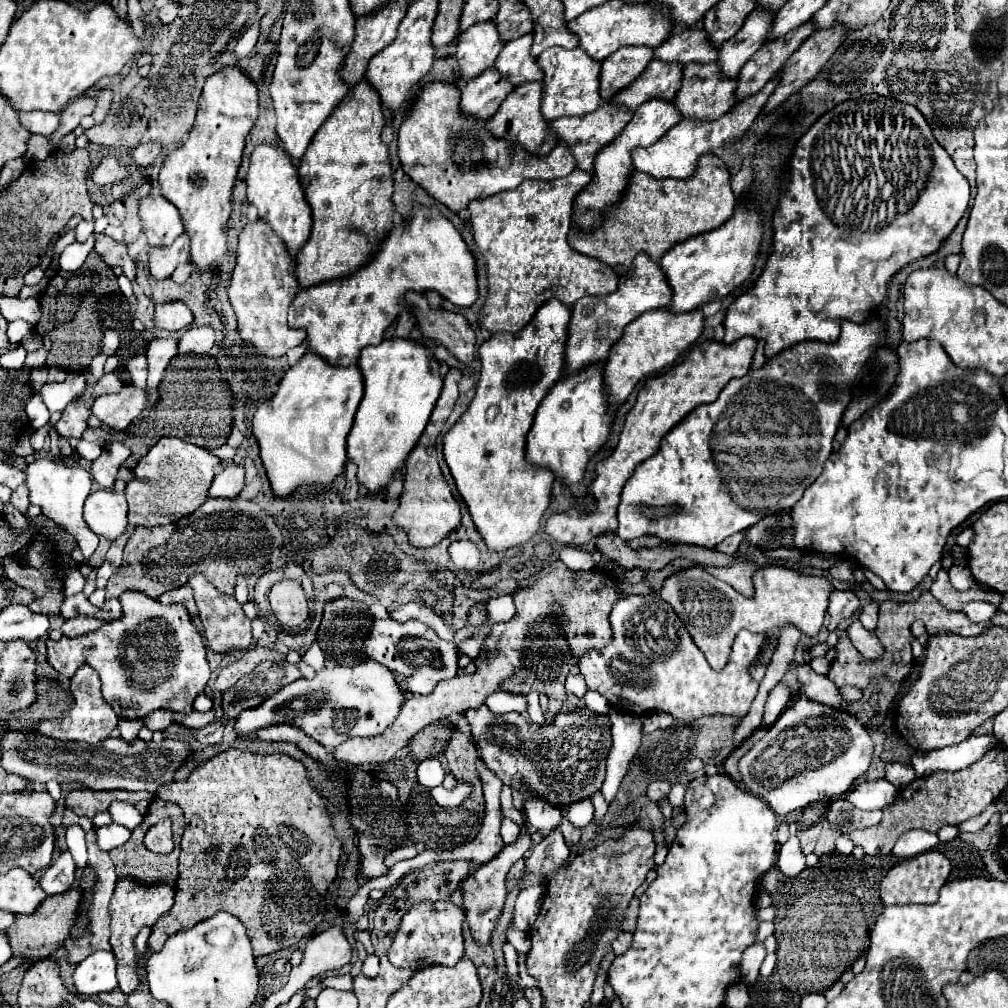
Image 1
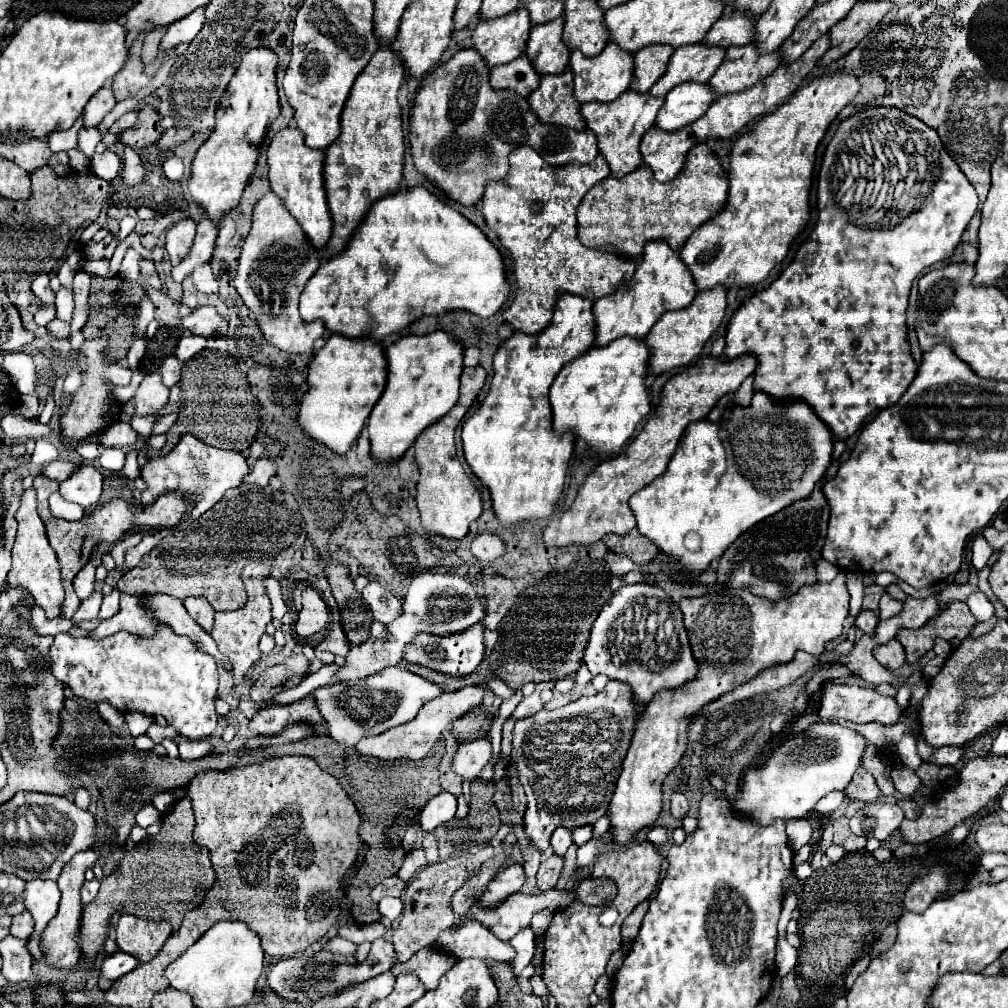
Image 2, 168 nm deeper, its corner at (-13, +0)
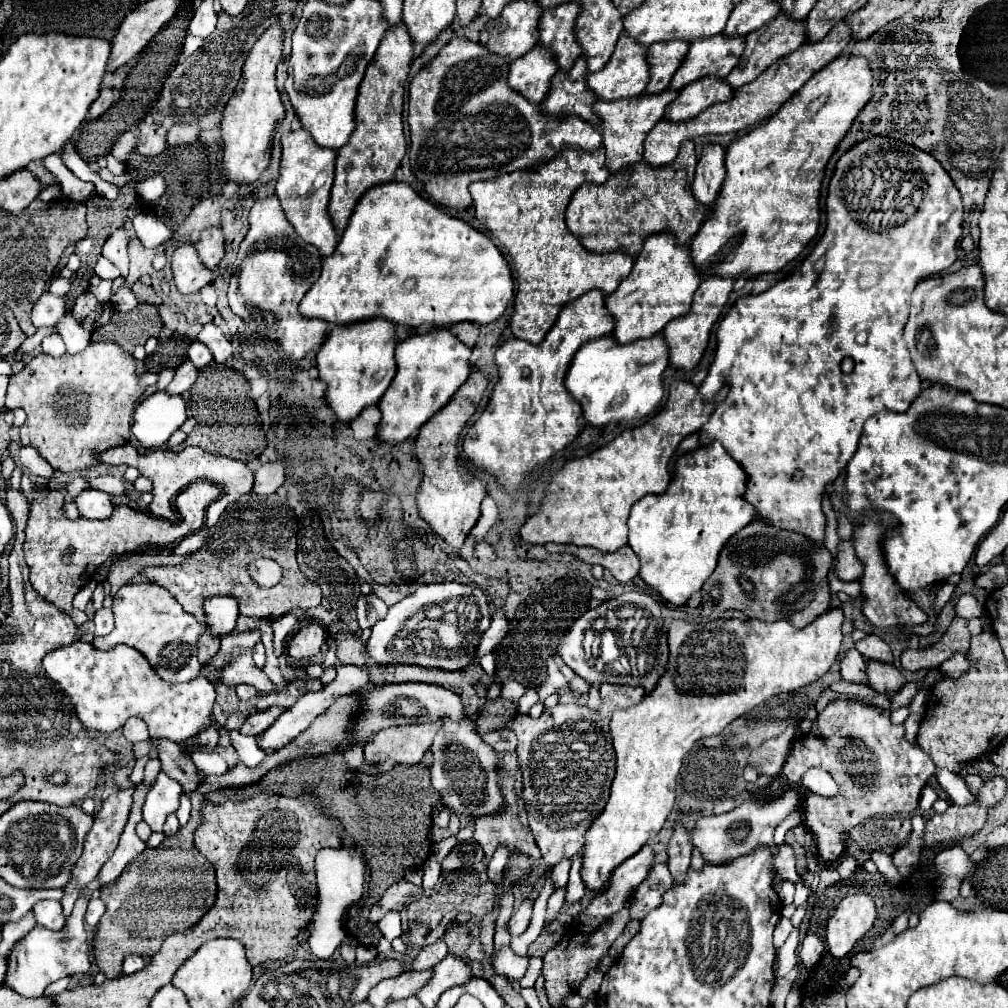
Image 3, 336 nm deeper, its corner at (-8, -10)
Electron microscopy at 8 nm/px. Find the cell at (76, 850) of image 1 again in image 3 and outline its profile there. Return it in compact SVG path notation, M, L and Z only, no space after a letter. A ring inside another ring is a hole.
M80 895L74 911L61 931L52 931L46 927L34 927L8 955L8 973L4 977L4 985L12 987L22 997L42 997L44 989L68 975L74 973L86 973L90 969L90 955L88 955L88 935L84 929L84 913L88 905L88 895Z

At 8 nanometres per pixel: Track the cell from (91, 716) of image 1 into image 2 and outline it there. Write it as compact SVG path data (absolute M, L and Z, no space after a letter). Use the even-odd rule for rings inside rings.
M99 703L99 715L111 725L111 727L121 727L125 723L125 717L113 709L109 703Z

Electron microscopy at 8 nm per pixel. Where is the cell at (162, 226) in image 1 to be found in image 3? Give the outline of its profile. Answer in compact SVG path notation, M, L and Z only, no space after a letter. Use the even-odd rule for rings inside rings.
M182 243L172 251L172 273L174 283L180 293L200 291L204 285L212 283L212 273L198 261L192 243Z

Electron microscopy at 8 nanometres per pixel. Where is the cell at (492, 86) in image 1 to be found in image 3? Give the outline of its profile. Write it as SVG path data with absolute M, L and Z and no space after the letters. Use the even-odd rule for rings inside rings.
M534 47L524 57L510 63L508 85L518 91L530 103L542 103L546 97L552 75L558 71L554 63L550 63L550 55L542 51L542 47Z

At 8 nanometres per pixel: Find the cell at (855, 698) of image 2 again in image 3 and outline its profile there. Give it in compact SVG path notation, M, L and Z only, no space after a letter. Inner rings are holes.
M836 699L830 701L828 707L818 715L818 729L822 733L822 737L826 739L826 743L820 743L818 739L800 739L794 743L780 775L786 779L786 783L782 781L774 781L768 787L768 795L776 795L778 791L786 789L788 785L796 785L798 779L802 777L802 773L806 773L810 767L822 767L826 771L830 771L830 775L834 775L840 791L834 797L822 797L822 795L806 795L804 799L804 823L810 827L810 831L816 837L818 843L818 855L824 861L834 861L842 855L846 843L844 843L844 833L848 829L852 829L854 825L862 823L868 817L900 817L900 815L912 815L918 809L918 799L920 799L920 791L926 785L928 777L934 775L936 767L932 763L932 759L918 747L910 745L904 739L904 727L896 727L890 723L890 711L888 709L880 709L876 705L866 705L858 699Z

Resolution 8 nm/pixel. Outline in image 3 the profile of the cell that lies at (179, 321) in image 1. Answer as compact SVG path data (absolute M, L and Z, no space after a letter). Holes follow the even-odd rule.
M212 323L202 327L202 331L196 335L196 341L200 341L202 345L206 345L212 351L216 363L226 363L226 359L232 357L232 345L230 345L230 341L220 331L220 327L216 327Z

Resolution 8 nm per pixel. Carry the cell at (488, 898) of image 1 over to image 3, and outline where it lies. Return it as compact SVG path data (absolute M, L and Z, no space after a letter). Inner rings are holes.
M604 683L600 687L602 707L598 711L592 711L586 705L568 703L566 709L562 709L560 705L546 709L538 719L532 719L530 715L514 717L510 729L518 737L516 755L518 755L518 763L522 771L522 797L526 801L528 823L530 823L532 835L536 839L538 849L542 851L542 861L548 867L554 867L560 859L572 857L582 851L586 831L596 821L596 817L604 811L604 805L610 795L614 771L616 771L616 751L612 745L612 735L610 735L612 713L618 707L638 705L644 695L646 691L642 687L624 687L624 685Z

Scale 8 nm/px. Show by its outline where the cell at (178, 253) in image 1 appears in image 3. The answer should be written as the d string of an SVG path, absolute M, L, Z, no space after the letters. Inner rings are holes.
M208 227L200 233L200 239L196 241L196 251L204 267L212 269L220 263L224 255L224 235L220 227Z

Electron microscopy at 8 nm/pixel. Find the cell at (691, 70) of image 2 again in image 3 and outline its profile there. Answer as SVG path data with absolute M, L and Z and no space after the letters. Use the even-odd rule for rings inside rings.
M716 35L714 39L702 39L702 43L690 43L686 57L668 87L680 91L688 83L702 77L724 79L734 69L734 63L738 63L738 55L742 55L742 43L744 39L726 39L722 35Z

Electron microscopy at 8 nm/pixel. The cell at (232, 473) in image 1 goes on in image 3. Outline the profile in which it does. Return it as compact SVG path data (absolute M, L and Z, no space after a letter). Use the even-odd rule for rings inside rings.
M266 463L254 473L254 487L256 495L270 495L284 483L284 465L282 463Z

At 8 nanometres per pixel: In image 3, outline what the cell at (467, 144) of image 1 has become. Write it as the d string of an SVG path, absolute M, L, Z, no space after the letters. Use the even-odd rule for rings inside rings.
M452 39L438 55L436 59L426 65L410 83L408 87L408 125L410 125L410 167L412 167L412 173L416 175L416 179L424 185L428 197L446 207L446 209L468 209L472 205L472 197L470 197L470 183L474 181L486 181L486 179L496 179L504 173L510 173L510 171L516 171L516 169L530 169L534 165L542 165L542 163L548 163L552 161L554 157L558 157L564 149L580 149L580 151L588 151L588 153L594 153L600 149L602 145L602 137L600 133L590 125L590 123L582 123L582 119L566 119L566 123L554 123L554 119L550 119L546 113L542 113L540 105L534 105L530 101L526 101L522 95L518 95L516 91L512 91L506 83L506 77L508 77L508 63L506 59L490 53L490 51L484 51L484 47L480 43L474 43L474 41L468 41L468 39Z

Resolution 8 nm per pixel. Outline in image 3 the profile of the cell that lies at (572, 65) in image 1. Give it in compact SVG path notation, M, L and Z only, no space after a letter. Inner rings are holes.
M620 35L616 49L604 69L586 75L586 85L596 99L618 101L630 99L644 91L648 83L646 51L638 43L630 43L626 35Z

